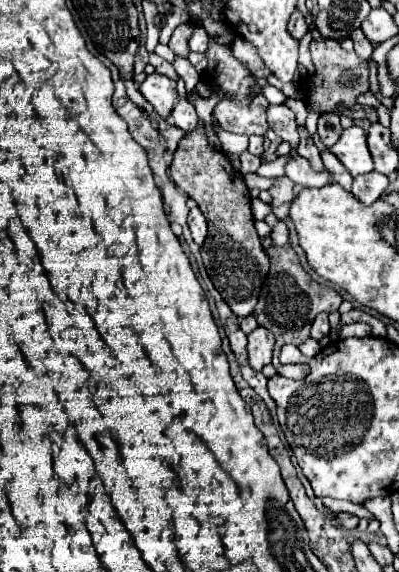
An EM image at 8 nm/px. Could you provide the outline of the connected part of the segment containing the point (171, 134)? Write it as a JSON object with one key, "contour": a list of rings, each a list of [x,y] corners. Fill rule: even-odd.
{"contour":[[[159,120],[159,132],[161,132],[161,136],[163,136],[165,142],[167,142],[167,152],[171,152],[171,154],[175,152],[179,140],[185,136],[183,130],[177,130],[177,126],[171,126],[171,124],[165,122],[165,120]]]}

